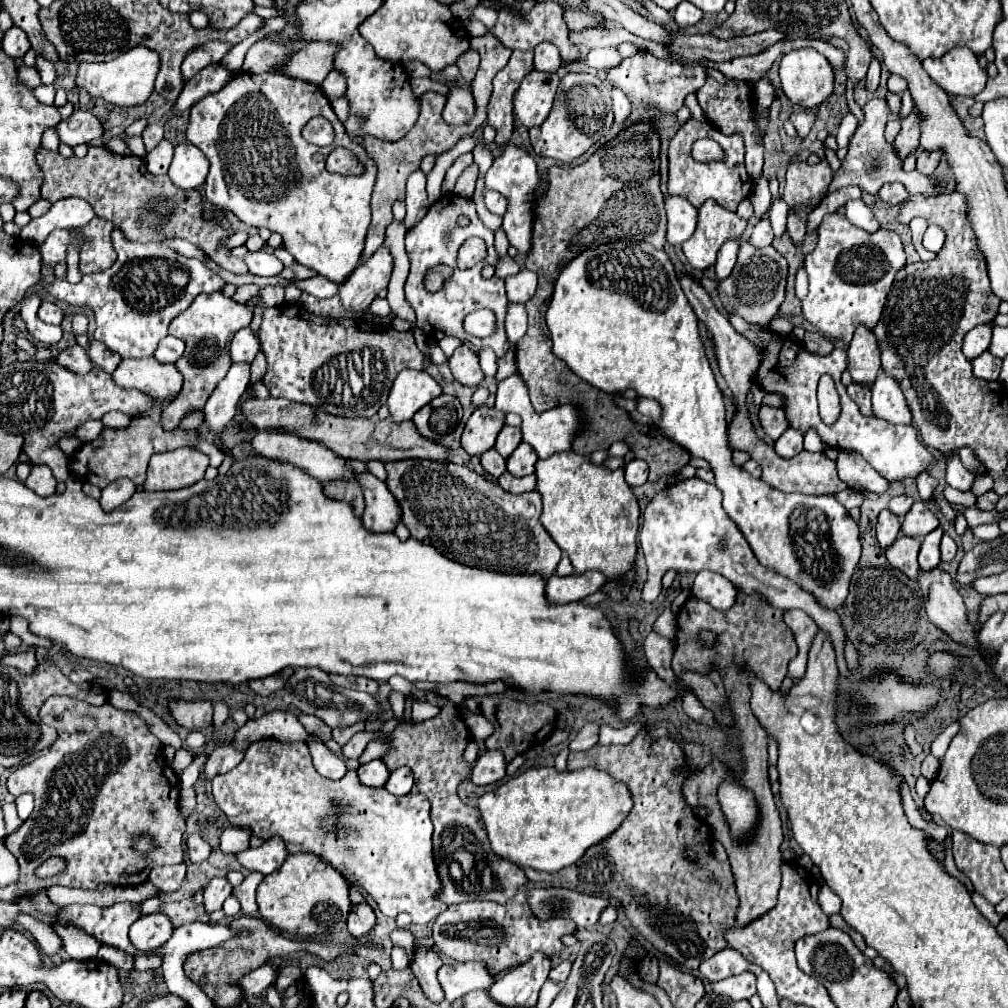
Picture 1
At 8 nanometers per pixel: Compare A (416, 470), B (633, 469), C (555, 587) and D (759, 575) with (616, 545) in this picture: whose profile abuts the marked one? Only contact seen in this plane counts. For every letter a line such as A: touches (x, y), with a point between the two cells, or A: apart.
A: touches (543, 525)
B: touches (625, 480)
C: touches (593, 570)
D: touches (638, 530)

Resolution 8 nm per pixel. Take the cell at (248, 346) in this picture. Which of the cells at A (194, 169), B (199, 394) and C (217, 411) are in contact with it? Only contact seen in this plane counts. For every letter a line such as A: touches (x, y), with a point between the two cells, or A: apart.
A: apart
B: touches (237, 331)
C: touches (240, 362)

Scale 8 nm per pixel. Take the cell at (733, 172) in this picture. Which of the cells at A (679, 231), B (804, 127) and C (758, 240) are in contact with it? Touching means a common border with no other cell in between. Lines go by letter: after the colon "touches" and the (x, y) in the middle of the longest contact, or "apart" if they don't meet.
A: touches (684, 198)
B: apart
C: apart

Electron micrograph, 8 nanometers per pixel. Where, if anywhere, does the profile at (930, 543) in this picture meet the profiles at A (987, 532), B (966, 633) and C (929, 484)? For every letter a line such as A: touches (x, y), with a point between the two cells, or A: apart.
A: apart
B: touches (929, 569)
C: apart

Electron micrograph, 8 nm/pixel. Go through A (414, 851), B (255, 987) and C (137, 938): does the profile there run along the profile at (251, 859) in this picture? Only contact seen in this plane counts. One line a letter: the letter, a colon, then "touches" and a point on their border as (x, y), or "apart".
A: touches (281, 840)
B: apart
C: apart

